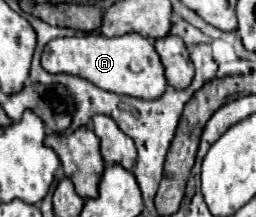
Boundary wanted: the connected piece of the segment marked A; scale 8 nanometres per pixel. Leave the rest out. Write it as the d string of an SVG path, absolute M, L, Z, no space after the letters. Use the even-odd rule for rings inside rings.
M86 33L80 37L52 39L42 53L42 67L48 73L70 73L86 81L92 81L104 91L118 95L130 95L140 99L158 99L166 91L164 67L152 43L138 35L126 33L120 37L104 37L98 33Z

